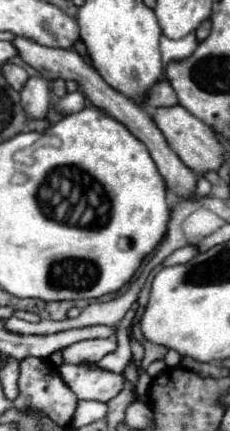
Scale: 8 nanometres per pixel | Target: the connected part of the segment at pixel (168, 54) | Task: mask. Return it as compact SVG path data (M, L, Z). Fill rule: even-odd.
M191 32L189 36L181 38L181 40L171 40L161 36L161 54L163 54L163 62L171 62L171 60L183 60L185 56L191 56L193 48L197 48L197 40L195 40L195 32Z

